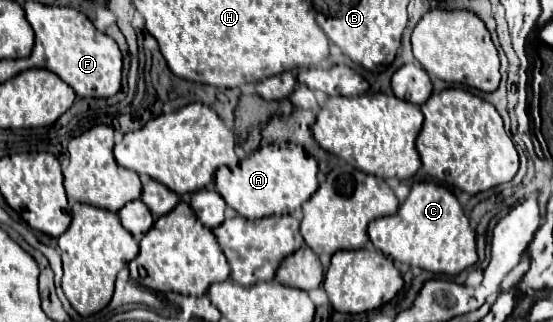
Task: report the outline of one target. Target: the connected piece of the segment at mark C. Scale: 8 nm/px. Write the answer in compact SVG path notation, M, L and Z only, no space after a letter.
M414 183L408 199L400 205L400 209L390 217L382 217L382 219L372 221L368 227L368 235L370 235L372 245L378 251L382 251L384 255L388 255L390 259L400 261L400 263L408 263L412 267L420 267L420 269L426 269L432 273L458 275L478 261L476 231L470 227L470 219L464 215L454 193L442 185L436 185L436 183Z

